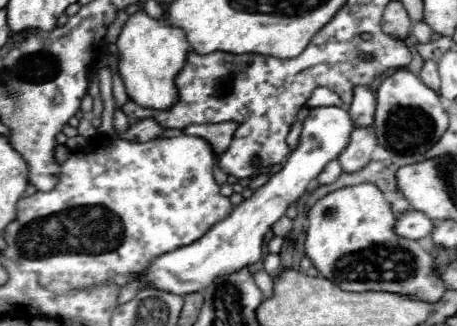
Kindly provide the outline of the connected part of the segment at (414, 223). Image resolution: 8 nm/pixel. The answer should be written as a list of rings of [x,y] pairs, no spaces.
[[[403,211],[395,219],[395,233],[399,237],[421,239],[421,237],[427,237],[431,229],[433,229],[433,221],[419,211]]]

